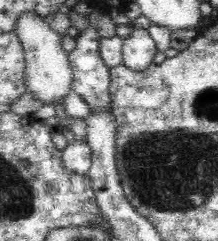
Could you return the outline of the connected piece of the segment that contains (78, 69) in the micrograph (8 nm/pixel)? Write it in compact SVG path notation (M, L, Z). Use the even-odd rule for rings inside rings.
M89 26L75 33L76 46L68 52L73 72L72 91L87 102L90 111L112 108L111 74L100 55L100 33Z

